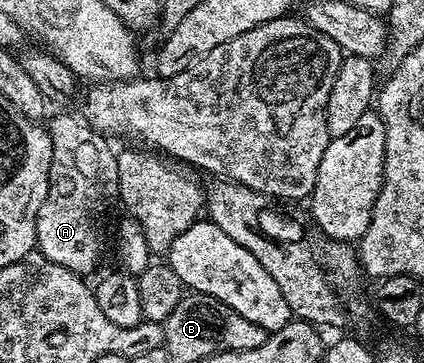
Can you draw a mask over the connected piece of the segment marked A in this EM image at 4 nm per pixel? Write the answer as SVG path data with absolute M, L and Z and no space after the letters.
M62 112L59 116L51 115L49 117L48 131L52 138L52 166L50 167L50 185L48 186L48 194L44 198L44 206L40 206L40 214L36 218L36 238L38 243L36 245L37 251L44 254L44 258L48 258L52 262L56 262L56 266L64 266L68 270L77 272L79 274L87 274L98 264L98 259L102 256L102 247L106 244L106 215L110 212L110 203L115 203L118 196L118 158L115 149L110 149L111 141L103 136L101 132L91 128L86 123L81 115L75 114L73 116L70 112Z

